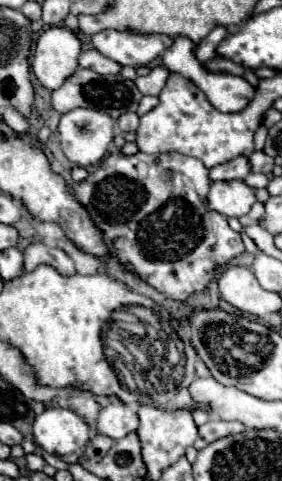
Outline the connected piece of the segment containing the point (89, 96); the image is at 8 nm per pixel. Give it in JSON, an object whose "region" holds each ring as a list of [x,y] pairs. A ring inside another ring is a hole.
{"region":[[[78,68],[72,76],[68,76],[68,80],[58,90],[52,92],[50,102],[52,102],[54,110],[60,114],[70,112],[74,108],[94,108],[94,110],[100,110],[100,112],[112,116],[112,120],[118,120],[124,112],[136,112],[140,98],[142,98],[142,94],[134,86],[132,80],[126,80],[122,76],[100,76],[92,70]]]}

